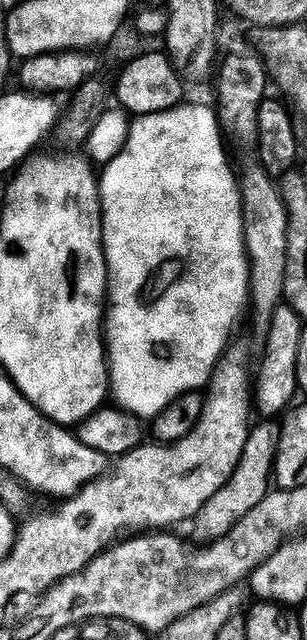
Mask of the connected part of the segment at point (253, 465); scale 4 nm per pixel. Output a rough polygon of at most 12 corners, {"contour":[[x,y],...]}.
{"contour":[[282,428],[250,430],[230,481],[194,517],[191,539],[205,547],[253,509],[246,475],[272,468]]}

